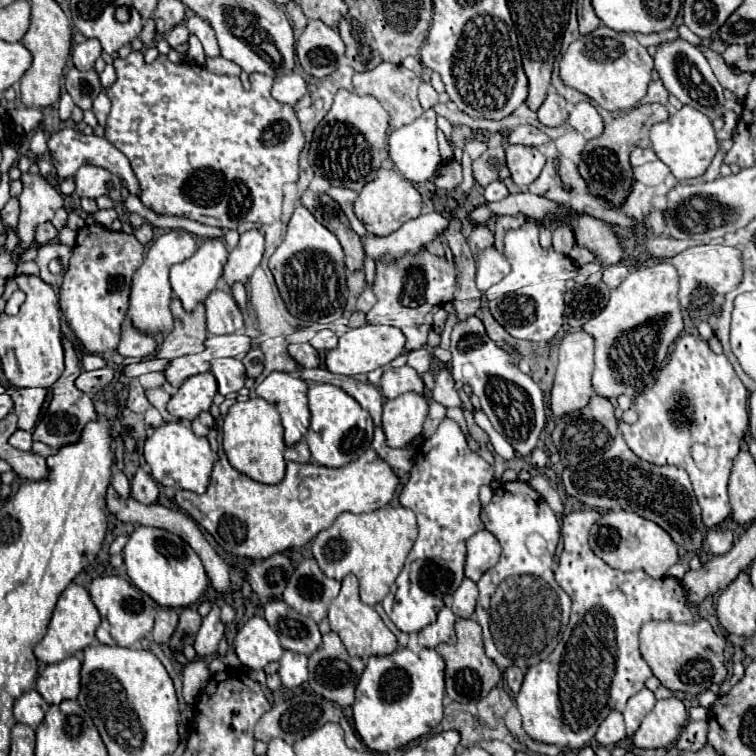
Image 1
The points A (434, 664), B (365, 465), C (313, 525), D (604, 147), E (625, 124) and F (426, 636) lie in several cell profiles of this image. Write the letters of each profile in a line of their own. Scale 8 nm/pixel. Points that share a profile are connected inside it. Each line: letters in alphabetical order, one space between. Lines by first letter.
A
B C
D E
F

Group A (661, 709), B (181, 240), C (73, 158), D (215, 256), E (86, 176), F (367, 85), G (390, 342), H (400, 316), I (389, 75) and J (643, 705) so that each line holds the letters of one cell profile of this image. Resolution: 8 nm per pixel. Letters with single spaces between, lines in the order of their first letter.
A
B
C
D
E
F I
G
H
J

